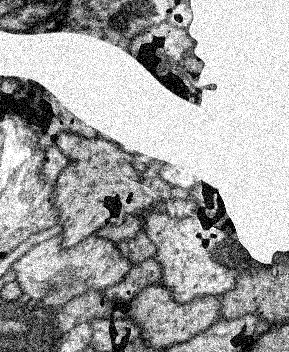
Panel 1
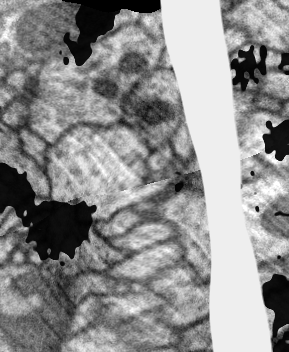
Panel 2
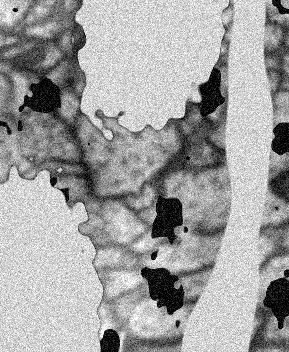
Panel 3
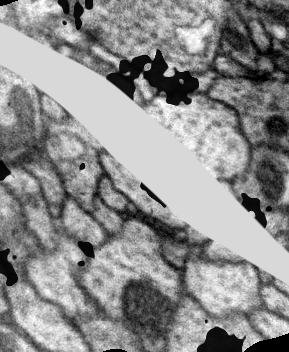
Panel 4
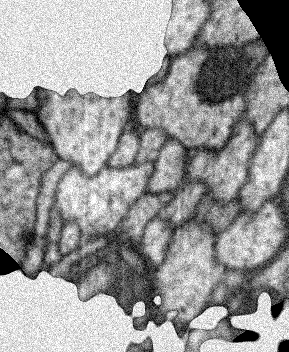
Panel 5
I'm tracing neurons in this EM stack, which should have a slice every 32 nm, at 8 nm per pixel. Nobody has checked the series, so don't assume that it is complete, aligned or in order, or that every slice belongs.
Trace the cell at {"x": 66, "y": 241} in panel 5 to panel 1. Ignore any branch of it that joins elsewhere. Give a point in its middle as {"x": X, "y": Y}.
{"x": 11, "y": 292}

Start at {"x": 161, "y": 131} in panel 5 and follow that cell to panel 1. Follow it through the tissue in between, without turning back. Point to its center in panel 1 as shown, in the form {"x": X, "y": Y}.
{"x": 144, "y": 247}

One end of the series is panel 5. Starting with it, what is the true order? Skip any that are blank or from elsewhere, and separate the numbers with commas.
5, 4, 2, 3, 1

